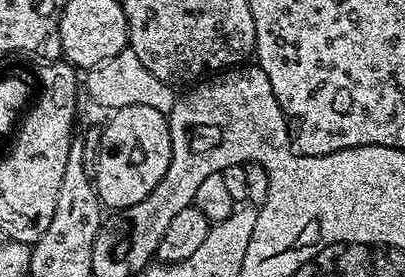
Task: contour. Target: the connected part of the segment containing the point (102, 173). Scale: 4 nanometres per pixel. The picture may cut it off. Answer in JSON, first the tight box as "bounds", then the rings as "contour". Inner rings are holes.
{"bounds":[96,105,172,210],"contour":[[[130,105],[113,111],[103,125],[97,156],[96,194],[101,205],[130,210],[162,182],[172,157],[167,115],[149,106]]]}

